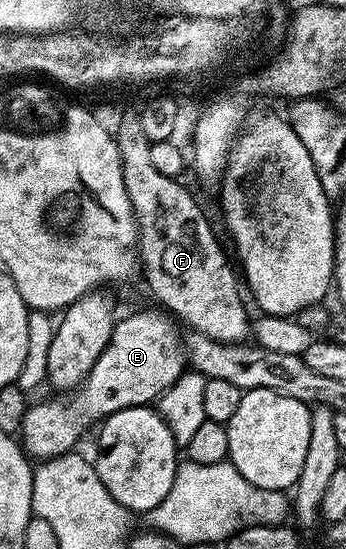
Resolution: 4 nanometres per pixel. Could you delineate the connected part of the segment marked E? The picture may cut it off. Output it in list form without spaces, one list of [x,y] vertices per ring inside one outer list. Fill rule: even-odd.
[[[156,309],[137,310],[134,314],[127,315],[126,318],[118,317],[113,323],[111,340],[107,348],[103,348],[99,360],[95,360],[95,368],[91,368],[91,372],[82,380],[80,386],[68,396],[53,396],[57,398],[37,402],[34,406],[32,403],[26,409],[25,419],[19,431],[19,441],[30,459],[44,460],[70,453],[76,447],[73,445],[93,425],[94,429],[102,420],[120,410],[156,403],[179,380],[181,374],[186,372],[187,346],[183,341],[183,334],[181,338],[180,332],[177,331],[178,323],[162,309]]]

